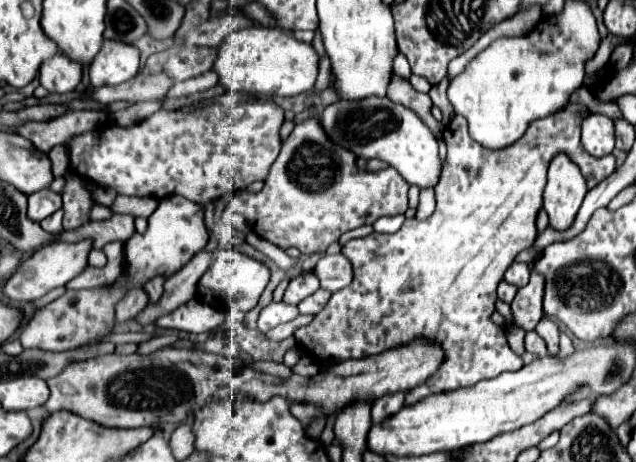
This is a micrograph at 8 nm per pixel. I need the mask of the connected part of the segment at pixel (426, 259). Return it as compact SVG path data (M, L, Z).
M571 103L567 109L551 115L549 119L539 119L529 125L525 137L521 137L513 147L501 151L489 151L475 143L467 133L467 123L461 115L455 115L443 131L443 141L447 143L447 163L441 175L441 183L435 187L437 207L435 213L425 219L405 219L403 227L393 235L371 233L363 239L353 239L343 245L343 255L353 263L353 283L331 295L325 309L316 315L307 326L294 333L309 354L321 361L337 359L363 359L369 355L379 355L381 351L409 345L417 339L427 339L443 349L443 363L439 369L419 387L407 391L405 405L419 403L429 395L447 393L455 389L473 387L483 379L493 379L503 371L517 371L523 367L523 359L515 355L507 343L505 327L491 321L497 303L497 285L503 281L505 271L515 261L517 253L529 249L537 237L537 215L543 209L543 187L547 179L547 167L551 159L565 153L587 179L587 189L597 187L615 171L615 157L593 157L589 155L579 139L581 121L589 115L587 107L581 103Z

